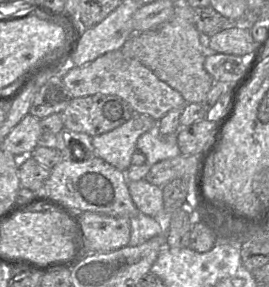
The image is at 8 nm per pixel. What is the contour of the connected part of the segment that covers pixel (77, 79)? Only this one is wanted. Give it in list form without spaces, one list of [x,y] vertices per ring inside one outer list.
[[[121,50],[107,52],[91,63],[81,67],[68,65],[62,72],[62,81],[71,98],[86,97],[94,94],[118,96],[127,102],[135,113],[148,115],[155,121],[159,121],[170,110],[183,108],[187,104],[178,91],[159,80],[151,70],[141,64],[138,60],[126,57]]]

